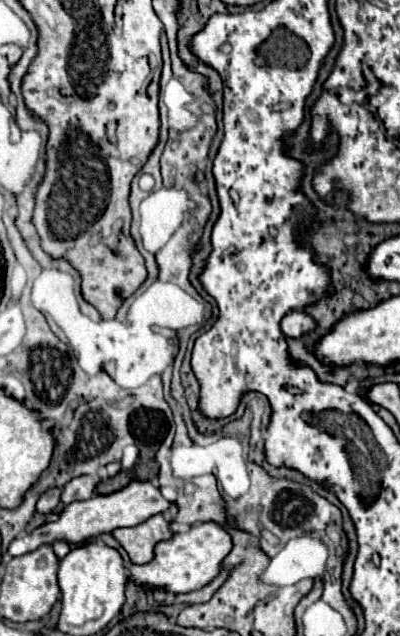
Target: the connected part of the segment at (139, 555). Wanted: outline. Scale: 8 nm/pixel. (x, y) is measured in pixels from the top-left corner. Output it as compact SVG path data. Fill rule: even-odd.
M155 515L141 525L115 529L113 537L129 553L133 563L149 563L153 561L155 545L171 539L173 531L171 531L171 523L163 515Z

